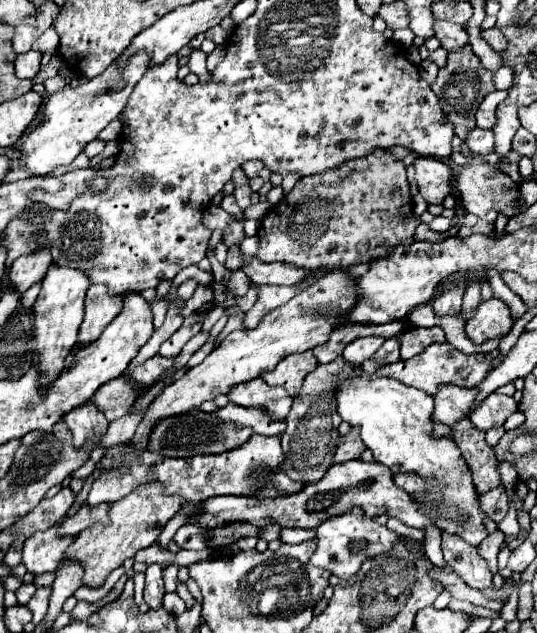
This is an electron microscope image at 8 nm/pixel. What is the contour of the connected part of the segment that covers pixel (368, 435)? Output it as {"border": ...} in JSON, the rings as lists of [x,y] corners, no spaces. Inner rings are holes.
{"border":[[[357,374],[341,380],[335,390],[339,416],[363,430],[363,444],[373,452],[375,462],[381,462],[397,472],[417,472],[419,476],[435,476],[439,486],[429,494],[415,494],[419,502],[439,502],[439,512],[435,514],[435,526],[439,530],[455,530],[461,538],[479,546],[487,532],[483,528],[483,516],[475,504],[475,486],[471,480],[471,472],[463,462],[461,452],[455,442],[449,438],[431,438],[433,420],[433,398],[417,388],[405,386],[395,378],[371,378],[365,374]]]}

